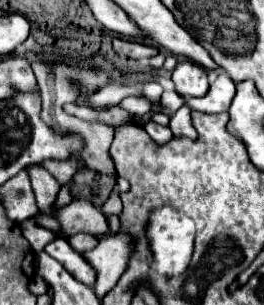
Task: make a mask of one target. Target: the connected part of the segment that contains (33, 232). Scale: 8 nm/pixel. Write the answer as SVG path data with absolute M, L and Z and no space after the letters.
M31 217L31 219L25 219L23 223L19 223L21 227L21 233L23 237L31 243L31 247L45 247L47 243L51 243L57 235L41 225L37 225L37 221Z

